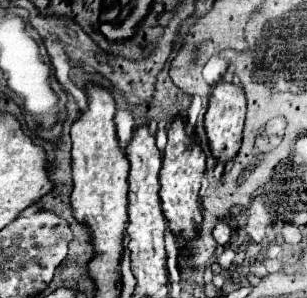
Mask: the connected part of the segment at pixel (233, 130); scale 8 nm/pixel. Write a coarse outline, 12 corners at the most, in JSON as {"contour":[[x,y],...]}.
{"contour":[[213,85],[205,131],[213,155],[235,157],[245,121],[245,91]]}

